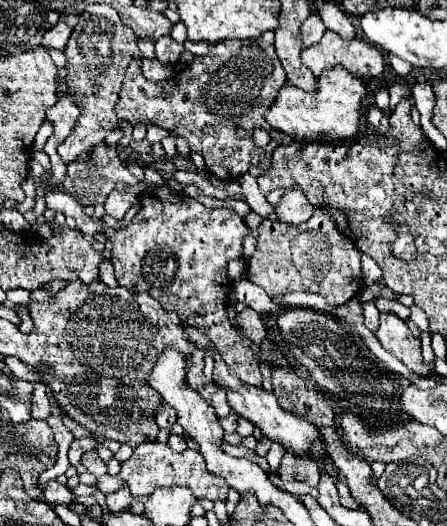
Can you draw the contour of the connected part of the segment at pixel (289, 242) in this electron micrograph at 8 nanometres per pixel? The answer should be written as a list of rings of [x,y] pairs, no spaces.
[[[318,209],[308,221],[298,225],[270,219],[262,221],[258,225],[256,251],[252,259],[248,259],[246,277],[254,285],[260,285],[270,297],[292,291],[310,291],[322,295],[330,307],[344,305],[362,289],[360,255],[342,239],[342,235],[338,235],[338,231],[334,231],[330,215]]]

